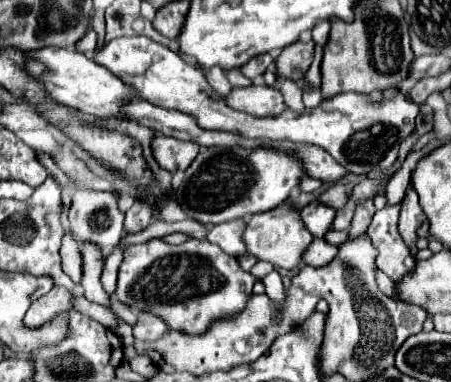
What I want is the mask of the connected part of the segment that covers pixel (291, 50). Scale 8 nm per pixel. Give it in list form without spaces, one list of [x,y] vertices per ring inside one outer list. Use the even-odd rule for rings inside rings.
[[[295,41],[295,43],[287,45],[275,61],[279,75],[293,79],[293,81],[301,81],[313,61],[313,45],[315,45],[313,41],[309,41],[309,43]]]

